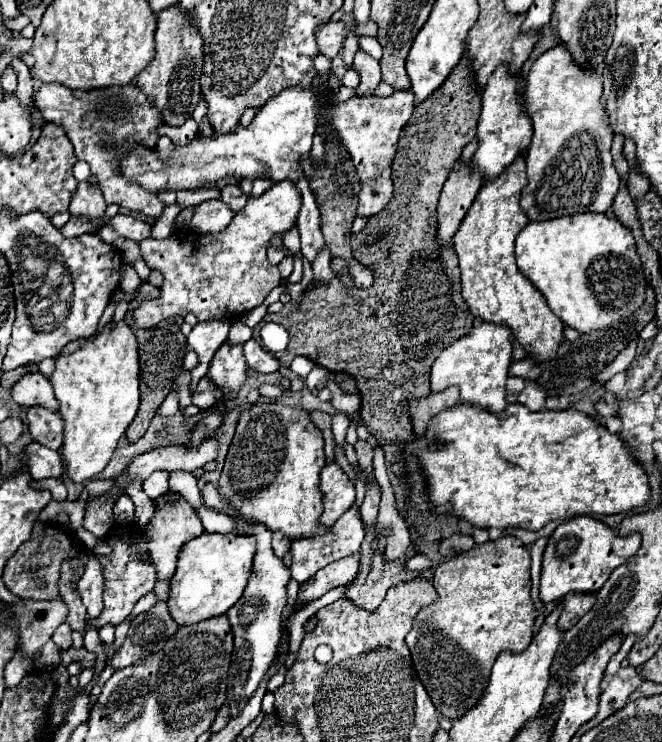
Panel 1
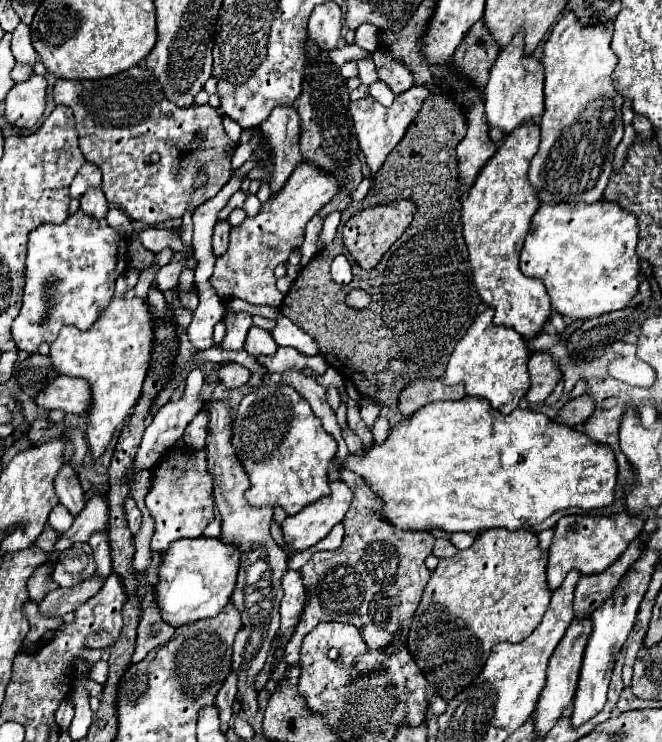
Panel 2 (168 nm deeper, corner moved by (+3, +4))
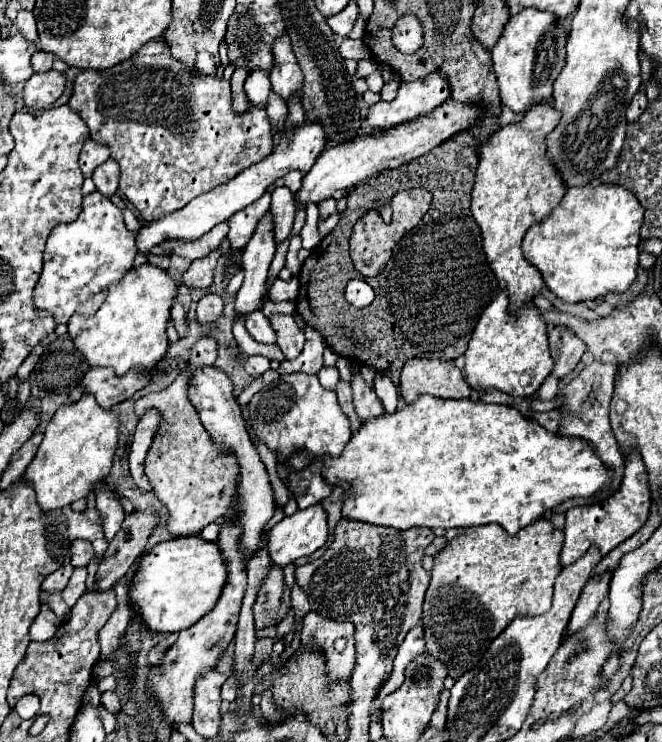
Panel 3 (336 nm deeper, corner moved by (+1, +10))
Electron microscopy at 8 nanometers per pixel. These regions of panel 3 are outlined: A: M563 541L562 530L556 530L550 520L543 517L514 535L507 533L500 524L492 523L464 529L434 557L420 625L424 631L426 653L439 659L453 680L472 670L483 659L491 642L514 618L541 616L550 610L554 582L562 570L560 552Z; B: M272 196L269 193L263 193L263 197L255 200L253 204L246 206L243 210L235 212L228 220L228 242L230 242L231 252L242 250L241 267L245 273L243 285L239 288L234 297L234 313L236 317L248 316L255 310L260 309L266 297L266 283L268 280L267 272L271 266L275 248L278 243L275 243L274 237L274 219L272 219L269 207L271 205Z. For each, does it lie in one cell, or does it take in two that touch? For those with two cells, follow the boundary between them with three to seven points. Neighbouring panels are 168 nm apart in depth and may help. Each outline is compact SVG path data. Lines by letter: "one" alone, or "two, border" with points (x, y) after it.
A: one
B: two, border (268, 210), (258, 220), (245, 246)

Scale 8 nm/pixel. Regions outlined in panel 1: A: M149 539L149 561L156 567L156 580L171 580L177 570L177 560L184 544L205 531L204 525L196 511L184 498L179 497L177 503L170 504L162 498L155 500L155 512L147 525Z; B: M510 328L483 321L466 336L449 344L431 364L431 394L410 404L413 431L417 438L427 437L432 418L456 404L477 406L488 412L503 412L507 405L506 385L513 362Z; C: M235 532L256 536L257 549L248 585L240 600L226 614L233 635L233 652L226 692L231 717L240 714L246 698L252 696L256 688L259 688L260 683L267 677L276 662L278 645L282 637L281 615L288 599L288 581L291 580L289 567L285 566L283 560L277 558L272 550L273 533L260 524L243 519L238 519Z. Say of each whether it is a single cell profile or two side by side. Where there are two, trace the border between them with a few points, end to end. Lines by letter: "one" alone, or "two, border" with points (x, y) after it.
A: one
B: two, border (431, 393), (442, 391), (449, 385), (455, 385), (458, 389), (459, 402)
C: one

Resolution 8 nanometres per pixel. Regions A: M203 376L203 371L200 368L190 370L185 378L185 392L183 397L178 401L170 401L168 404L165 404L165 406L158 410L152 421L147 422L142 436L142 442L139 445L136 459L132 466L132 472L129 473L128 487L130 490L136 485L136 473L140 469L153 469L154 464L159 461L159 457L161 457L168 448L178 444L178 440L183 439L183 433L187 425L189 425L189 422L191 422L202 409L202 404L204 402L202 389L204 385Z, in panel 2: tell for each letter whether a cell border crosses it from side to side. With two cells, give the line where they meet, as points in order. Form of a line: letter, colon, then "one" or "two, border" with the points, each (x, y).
A: one

